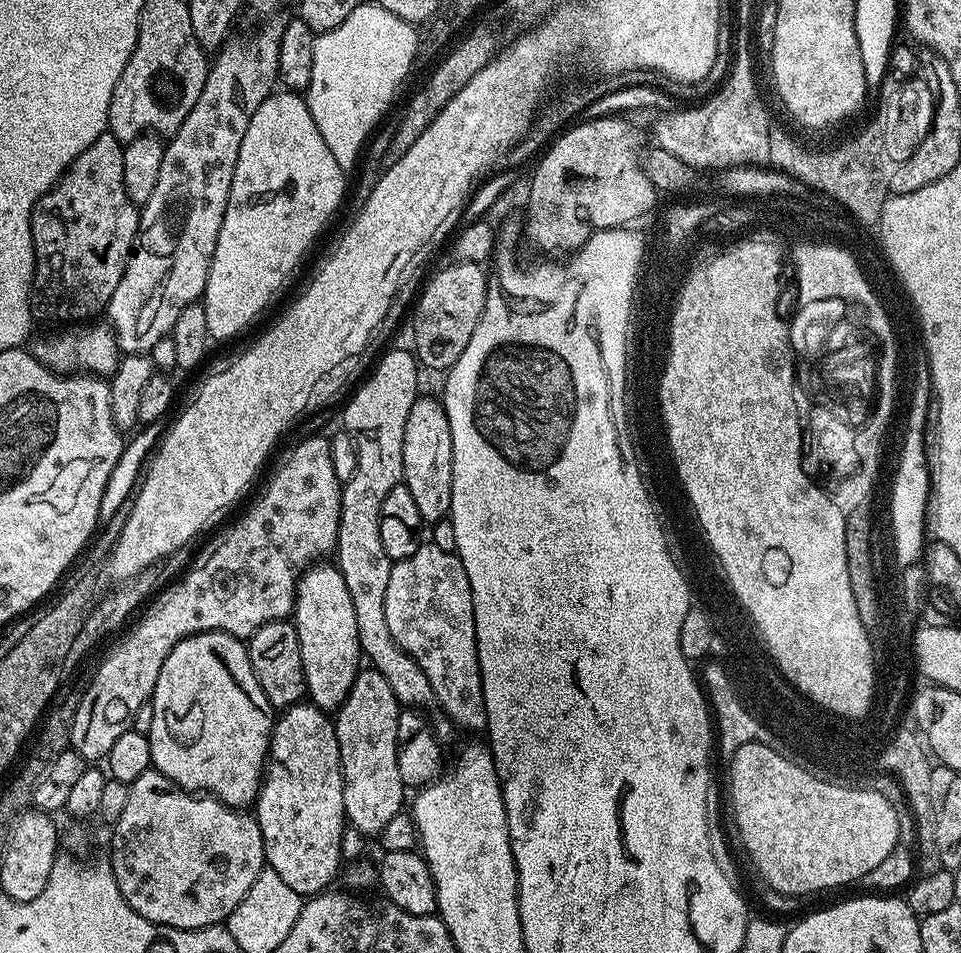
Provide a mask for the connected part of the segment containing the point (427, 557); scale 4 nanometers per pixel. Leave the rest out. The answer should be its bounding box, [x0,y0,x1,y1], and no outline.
[386,542,488,729]

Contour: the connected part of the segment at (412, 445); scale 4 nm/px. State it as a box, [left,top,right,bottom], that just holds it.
[402,395,454,522]

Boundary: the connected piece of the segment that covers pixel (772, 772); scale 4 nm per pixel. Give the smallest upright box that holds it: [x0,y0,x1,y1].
[726,743,901,898]

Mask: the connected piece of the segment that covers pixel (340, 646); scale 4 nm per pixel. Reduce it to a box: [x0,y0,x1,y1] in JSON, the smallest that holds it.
[294,563,362,710]

